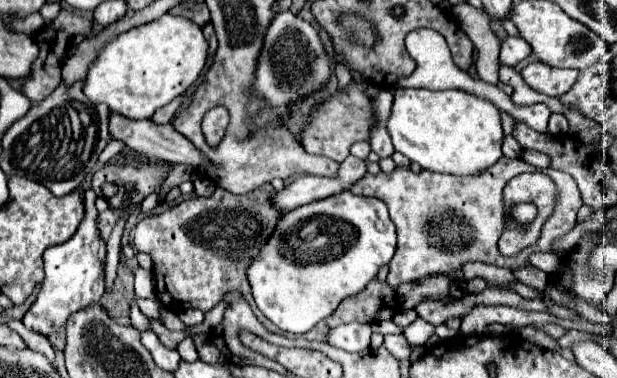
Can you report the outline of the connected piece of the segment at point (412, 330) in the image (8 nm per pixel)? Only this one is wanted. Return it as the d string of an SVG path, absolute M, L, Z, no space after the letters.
M417 318L415 322L411 322L407 328L405 328L405 338L407 342L413 346L413 354L411 354L411 362L415 362L417 358L421 358L423 354L423 344L435 334L435 328L425 322L423 318Z

